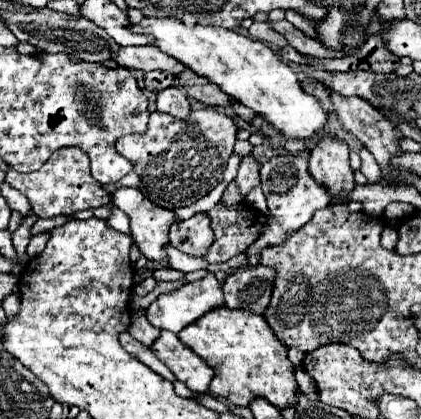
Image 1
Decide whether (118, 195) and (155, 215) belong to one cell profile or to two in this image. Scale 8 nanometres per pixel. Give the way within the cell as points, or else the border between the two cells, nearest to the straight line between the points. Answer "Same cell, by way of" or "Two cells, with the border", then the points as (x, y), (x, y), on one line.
Same cell, by way of (136, 213)

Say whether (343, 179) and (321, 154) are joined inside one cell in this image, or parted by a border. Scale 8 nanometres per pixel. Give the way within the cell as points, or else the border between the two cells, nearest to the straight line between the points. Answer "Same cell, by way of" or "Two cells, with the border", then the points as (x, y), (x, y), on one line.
Same cell, by way of (335, 167)

